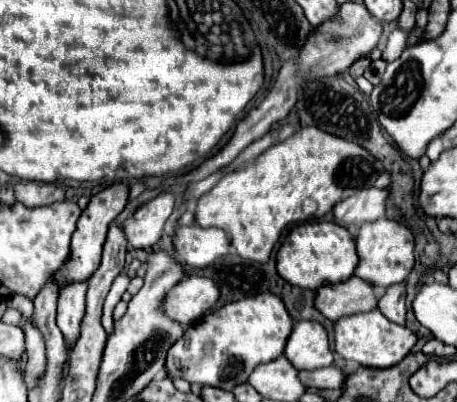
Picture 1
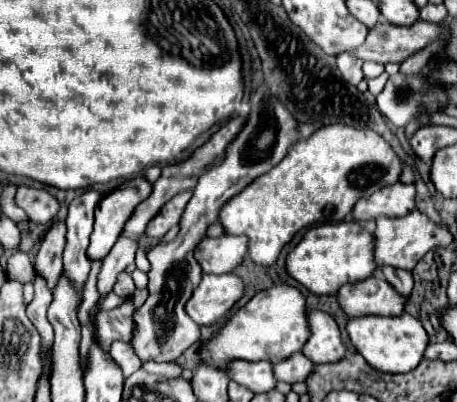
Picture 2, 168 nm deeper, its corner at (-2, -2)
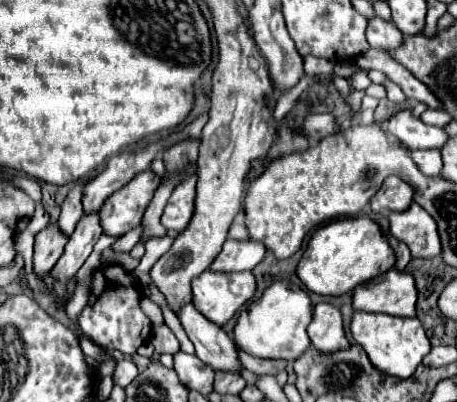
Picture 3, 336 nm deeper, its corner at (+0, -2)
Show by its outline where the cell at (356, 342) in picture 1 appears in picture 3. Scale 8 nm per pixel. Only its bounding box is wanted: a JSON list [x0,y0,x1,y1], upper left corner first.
[351,312,431,378]

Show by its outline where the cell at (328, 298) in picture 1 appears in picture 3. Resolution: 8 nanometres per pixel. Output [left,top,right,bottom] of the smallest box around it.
[353,270,417,316]

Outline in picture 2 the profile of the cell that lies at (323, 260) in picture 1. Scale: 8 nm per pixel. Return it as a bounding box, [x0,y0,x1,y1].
[287,222,377,294]

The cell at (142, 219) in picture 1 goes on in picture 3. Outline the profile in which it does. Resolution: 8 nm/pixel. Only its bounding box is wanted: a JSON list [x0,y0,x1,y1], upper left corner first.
[161,176,197,232]

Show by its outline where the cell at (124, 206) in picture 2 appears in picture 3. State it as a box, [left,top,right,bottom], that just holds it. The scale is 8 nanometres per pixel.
[99,170,161,236]

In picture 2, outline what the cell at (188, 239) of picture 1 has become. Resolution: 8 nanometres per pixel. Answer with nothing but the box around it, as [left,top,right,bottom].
[195,234,247,274]

